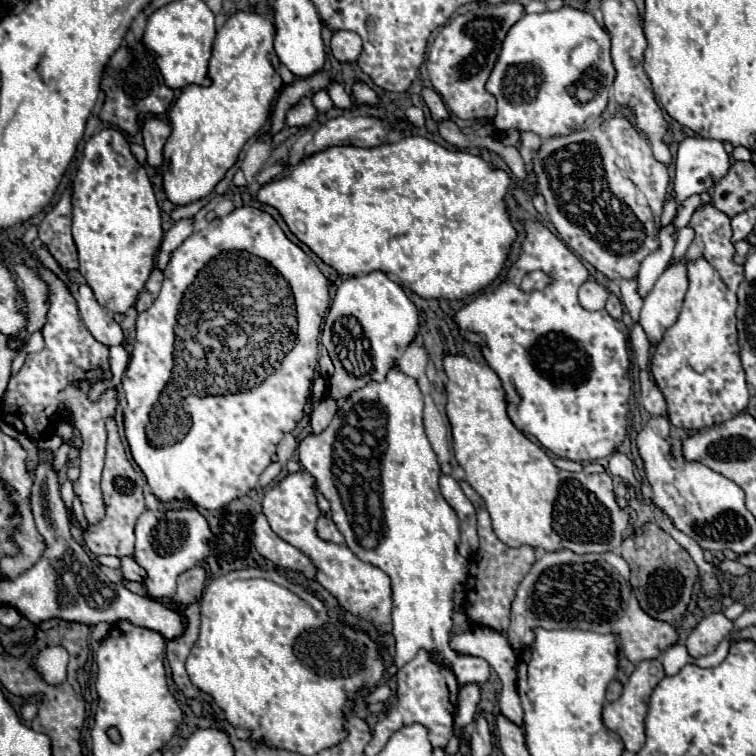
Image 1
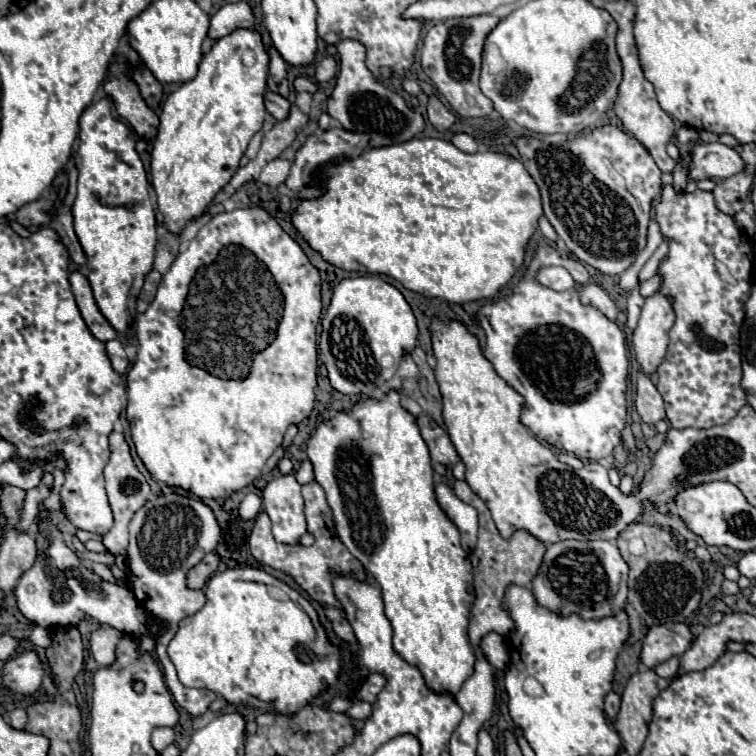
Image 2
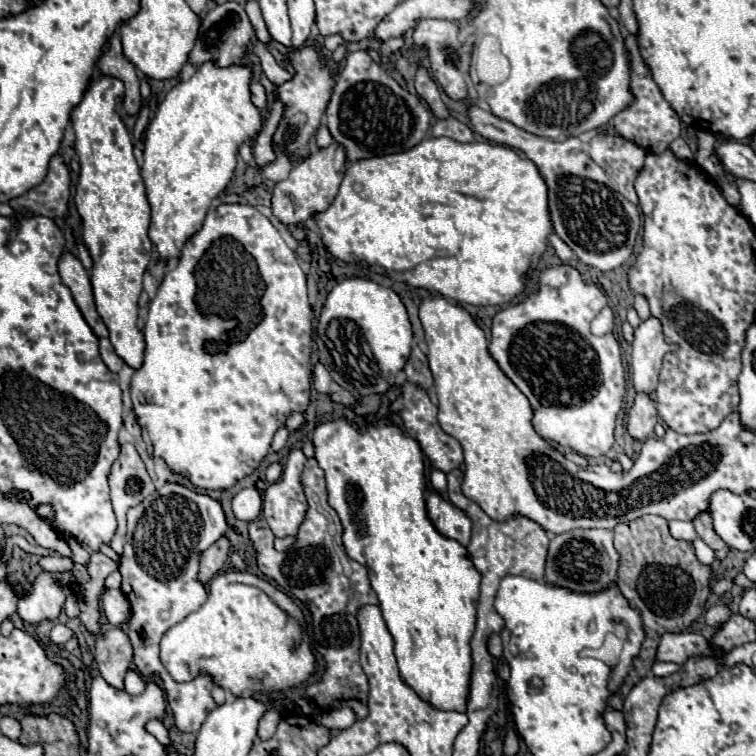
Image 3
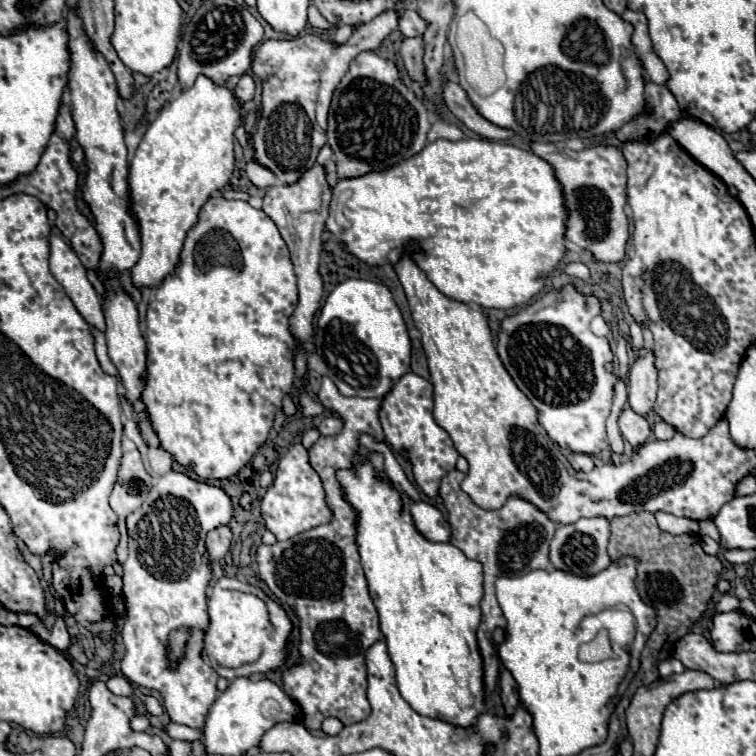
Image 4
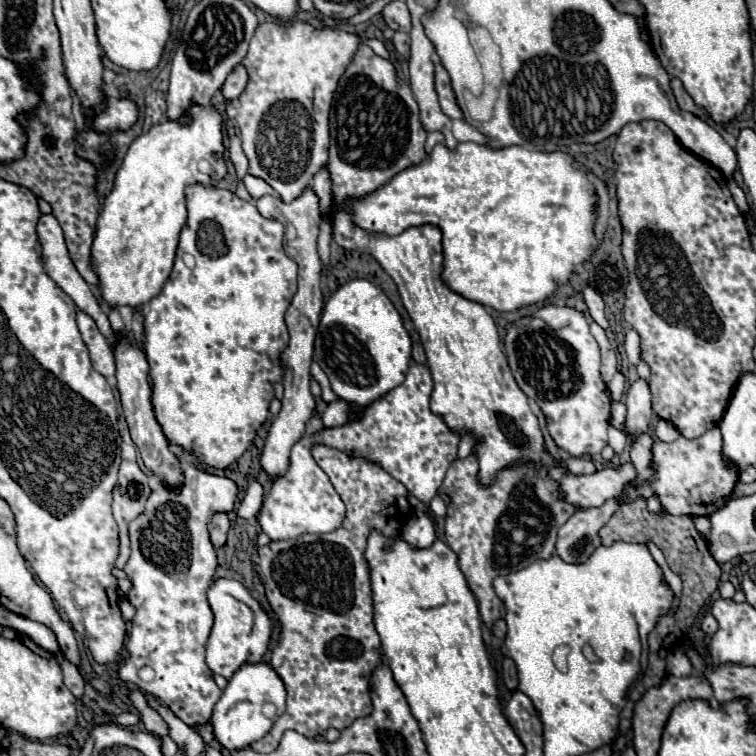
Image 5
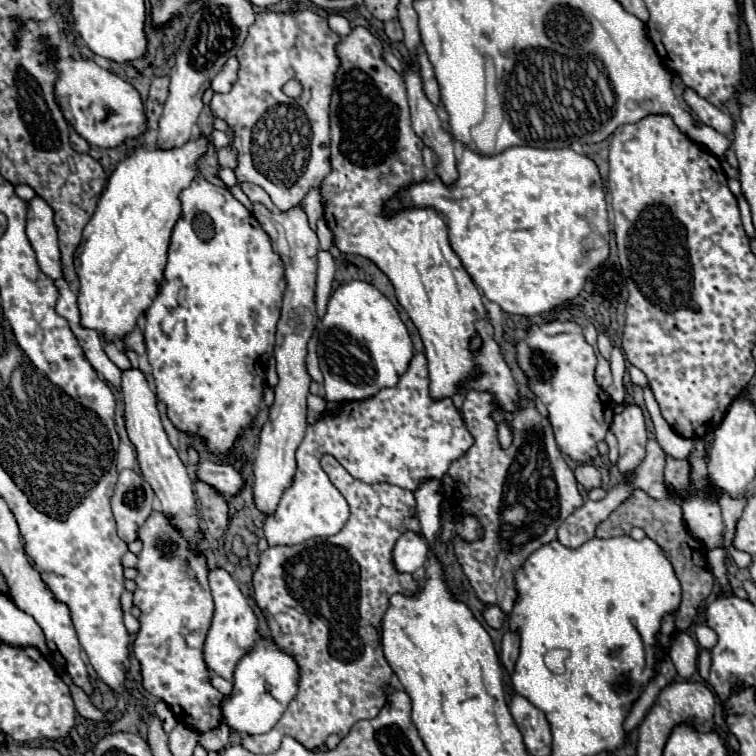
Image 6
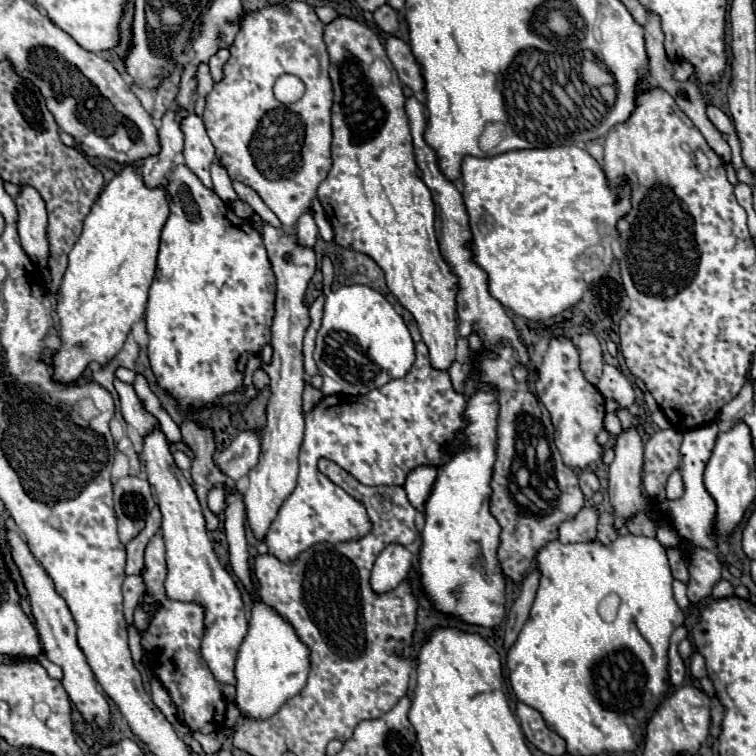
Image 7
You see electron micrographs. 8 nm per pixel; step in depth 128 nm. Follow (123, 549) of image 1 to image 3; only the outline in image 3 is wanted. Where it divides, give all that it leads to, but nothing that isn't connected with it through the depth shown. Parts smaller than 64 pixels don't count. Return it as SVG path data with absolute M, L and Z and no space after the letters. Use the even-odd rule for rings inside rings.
M124 444L118 460L114 462L110 476L110 498L114 514L118 518L118 530L112 540L112 548L122 554L126 540L126 512L128 508L140 504L146 496L154 492L154 484L144 468L144 462L132 444Z

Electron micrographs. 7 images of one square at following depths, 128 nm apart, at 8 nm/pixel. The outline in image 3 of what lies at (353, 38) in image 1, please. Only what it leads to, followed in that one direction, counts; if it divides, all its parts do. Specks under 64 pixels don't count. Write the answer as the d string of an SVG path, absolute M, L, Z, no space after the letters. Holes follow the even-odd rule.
M358 50L344 60L326 108L326 126L332 138L344 148L346 162L356 162L406 152L420 144L430 128L430 110L418 96L402 88L384 66Z

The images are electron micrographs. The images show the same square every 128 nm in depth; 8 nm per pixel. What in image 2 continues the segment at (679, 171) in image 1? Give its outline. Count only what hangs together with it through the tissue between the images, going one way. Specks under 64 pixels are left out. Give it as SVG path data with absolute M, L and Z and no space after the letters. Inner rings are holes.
M720 142L712 144L696 144L692 148L692 168L690 178L692 180L704 180L704 178L730 178L746 168L742 156Z

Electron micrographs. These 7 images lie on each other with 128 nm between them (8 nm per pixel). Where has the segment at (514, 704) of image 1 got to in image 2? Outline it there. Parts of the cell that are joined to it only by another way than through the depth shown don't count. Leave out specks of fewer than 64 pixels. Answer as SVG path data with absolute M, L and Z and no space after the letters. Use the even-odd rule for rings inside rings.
M490 632L484 636L484 640L480 642L480 650L482 654L486 656L486 660L498 668L498 670L506 670L508 668L508 646L506 646L506 640L504 636L496 634L496 632Z

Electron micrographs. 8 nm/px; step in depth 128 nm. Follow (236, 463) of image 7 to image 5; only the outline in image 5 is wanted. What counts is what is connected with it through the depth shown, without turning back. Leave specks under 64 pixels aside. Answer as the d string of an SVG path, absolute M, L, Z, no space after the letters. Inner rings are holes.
M190 464L184 468L184 488L180 488L180 492L168 492L168 488L164 488L162 484L150 494L146 502L146 512L130 524L132 554L124 570L132 582L128 600L136 608L136 616L132 618L130 636L126 640L126 650L130 652L130 658L120 666L118 674L124 682L134 682L140 690L164 702L188 726L200 726L210 722L214 704L222 696L222 690L212 680L212 670L204 660L204 646L214 620L210 604L206 600L206 590L218 566L216 550L208 536L208 522L214 512L230 512L234 508L236 494L238 486L234 480L210 474Z

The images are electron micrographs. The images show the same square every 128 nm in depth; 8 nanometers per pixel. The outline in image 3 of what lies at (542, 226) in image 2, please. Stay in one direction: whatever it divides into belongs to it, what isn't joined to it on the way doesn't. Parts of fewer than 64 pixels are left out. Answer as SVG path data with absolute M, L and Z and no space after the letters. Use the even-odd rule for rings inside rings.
M555 233L550 234L549 244L555 249L555 253L559 257L561 262L567 264L572 256L571 248L565 242L563 242Z

